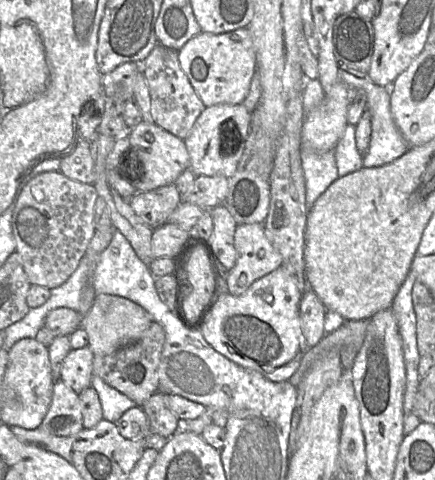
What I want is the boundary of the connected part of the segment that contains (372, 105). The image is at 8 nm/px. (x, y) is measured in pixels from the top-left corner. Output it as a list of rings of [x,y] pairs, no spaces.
[[[340,69],[338,70],[338,76],[349,88],[361,89],[367,96],[367,111],[371,116],[372,129],[369,149],[363,156],[363,167],[373,168],[384,166],[406,154],[411,147],[397,128],[391,113],[393,86],[384,88],[373,83],[369,77],[358,78]]]

